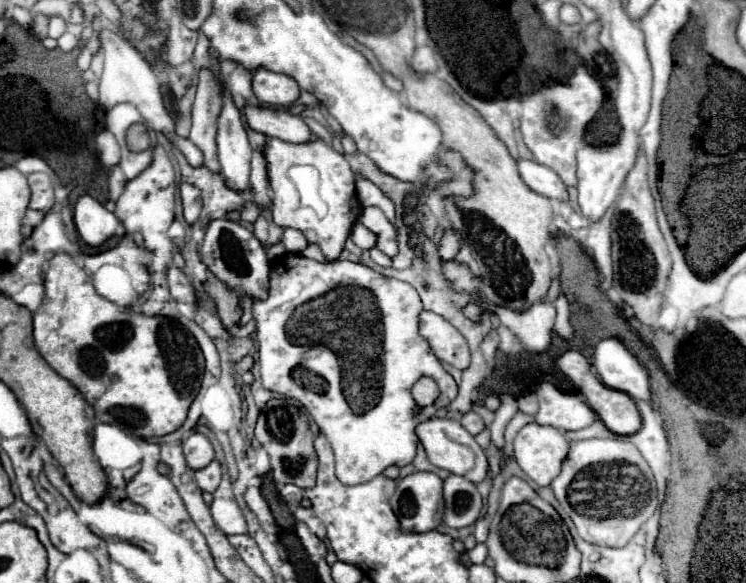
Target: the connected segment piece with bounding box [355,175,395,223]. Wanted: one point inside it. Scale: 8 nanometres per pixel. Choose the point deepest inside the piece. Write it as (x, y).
(369, 193)

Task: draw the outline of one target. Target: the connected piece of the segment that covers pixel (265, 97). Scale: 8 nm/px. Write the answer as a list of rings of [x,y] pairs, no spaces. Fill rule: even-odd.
[[[257,69],[253,73],[253,91],[261,103],[273,107],[287,107],[301,95],[301,89],[293,77],[267,69]]]

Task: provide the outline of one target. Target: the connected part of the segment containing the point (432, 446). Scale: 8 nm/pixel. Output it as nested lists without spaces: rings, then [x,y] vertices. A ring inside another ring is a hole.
[[[429,419],[425,423],[421,423],[417,427],[417,435],[427,451],[427,457],[429,461],[435,465],[435,467],[441,467],[441,469],[447,469],[449,473],[455,473],[455,475],[461,475],[473,483],[481,483],[485,477],[487,477],[487,471],[489,471],[489,463],[487,463],[487,457],[485,457],[485,451],[479,447],[479,443],[475,441],[475,437],[455,419]]]

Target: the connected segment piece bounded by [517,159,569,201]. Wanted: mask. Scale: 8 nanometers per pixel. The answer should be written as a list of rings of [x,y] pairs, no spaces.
[[[519,159],[517,165],[519,165],[519,173],[521,173],[523,181],[535,193],[539,193],[547,199],[555,199],[555,201],[569,201],[567,187],[555,171],[551,171],[549,167],[543,167],[535,161],[527,161],[527,159]]]

